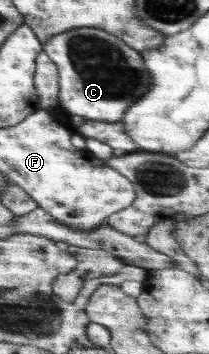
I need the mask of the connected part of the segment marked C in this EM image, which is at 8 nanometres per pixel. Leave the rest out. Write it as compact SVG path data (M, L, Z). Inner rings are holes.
M79 27L56 34L47 40L43 52L58 66L59 106L69 116L76 114L89 121L117 122L151 85L151 74L143 64L141 53L97 27Z

